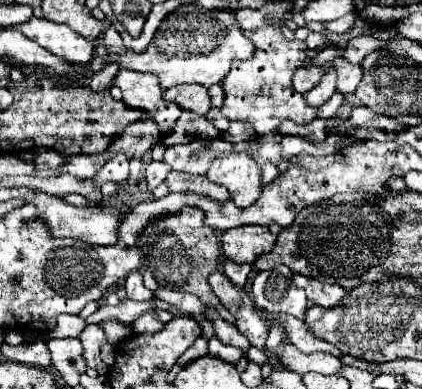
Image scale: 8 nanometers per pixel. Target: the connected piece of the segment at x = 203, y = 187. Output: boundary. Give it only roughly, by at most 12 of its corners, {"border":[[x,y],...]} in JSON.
{"border":[[169,171],[171,193],[213,195],[229,199],[223,185],[201,175]]}

